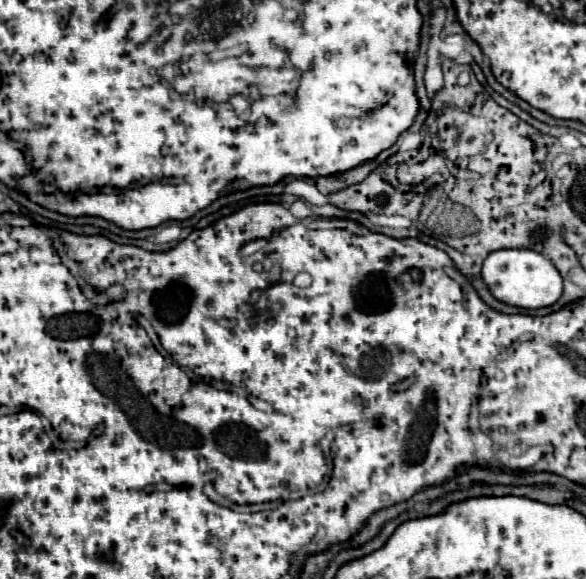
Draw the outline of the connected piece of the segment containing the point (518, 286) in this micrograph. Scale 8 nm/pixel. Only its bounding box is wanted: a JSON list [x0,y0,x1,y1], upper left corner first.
[482,248,564,310]

